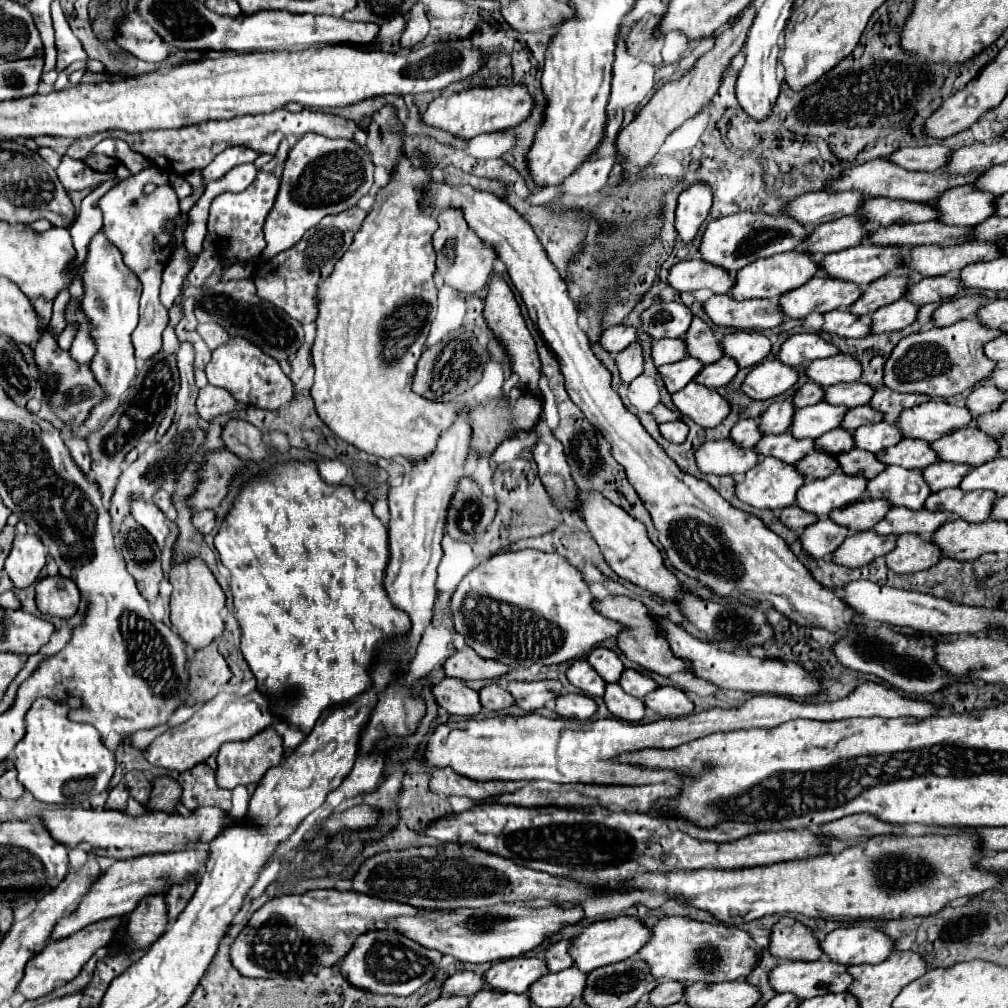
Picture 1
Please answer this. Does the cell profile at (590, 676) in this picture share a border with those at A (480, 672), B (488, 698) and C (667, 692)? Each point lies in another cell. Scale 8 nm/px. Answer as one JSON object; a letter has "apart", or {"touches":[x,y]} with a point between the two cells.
{"A":"apart","B":"apart","C":"apart"}

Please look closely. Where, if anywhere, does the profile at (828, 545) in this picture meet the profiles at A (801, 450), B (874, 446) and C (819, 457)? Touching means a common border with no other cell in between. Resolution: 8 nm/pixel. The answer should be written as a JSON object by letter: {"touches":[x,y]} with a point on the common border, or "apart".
{"A":"apart","B":"apart","C":"apart"}

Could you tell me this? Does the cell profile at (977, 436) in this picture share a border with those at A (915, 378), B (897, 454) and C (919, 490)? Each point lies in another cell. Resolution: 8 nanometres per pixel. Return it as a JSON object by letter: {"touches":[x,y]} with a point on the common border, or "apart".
{"A":"apart","B":{"touches":[934,450]},"C":"apart"}

